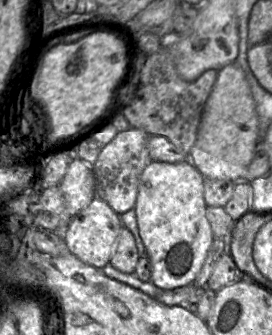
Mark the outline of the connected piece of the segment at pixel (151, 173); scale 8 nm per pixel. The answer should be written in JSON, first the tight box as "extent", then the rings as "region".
{"extent":[134,160,214,290],"region":[[[189,160],[179,163],[152,161],[140,176],[134,211],[150,261],[150,281],[162,290],[192,284],[213,243],[214,236],[206,217],[204,179]]]}

